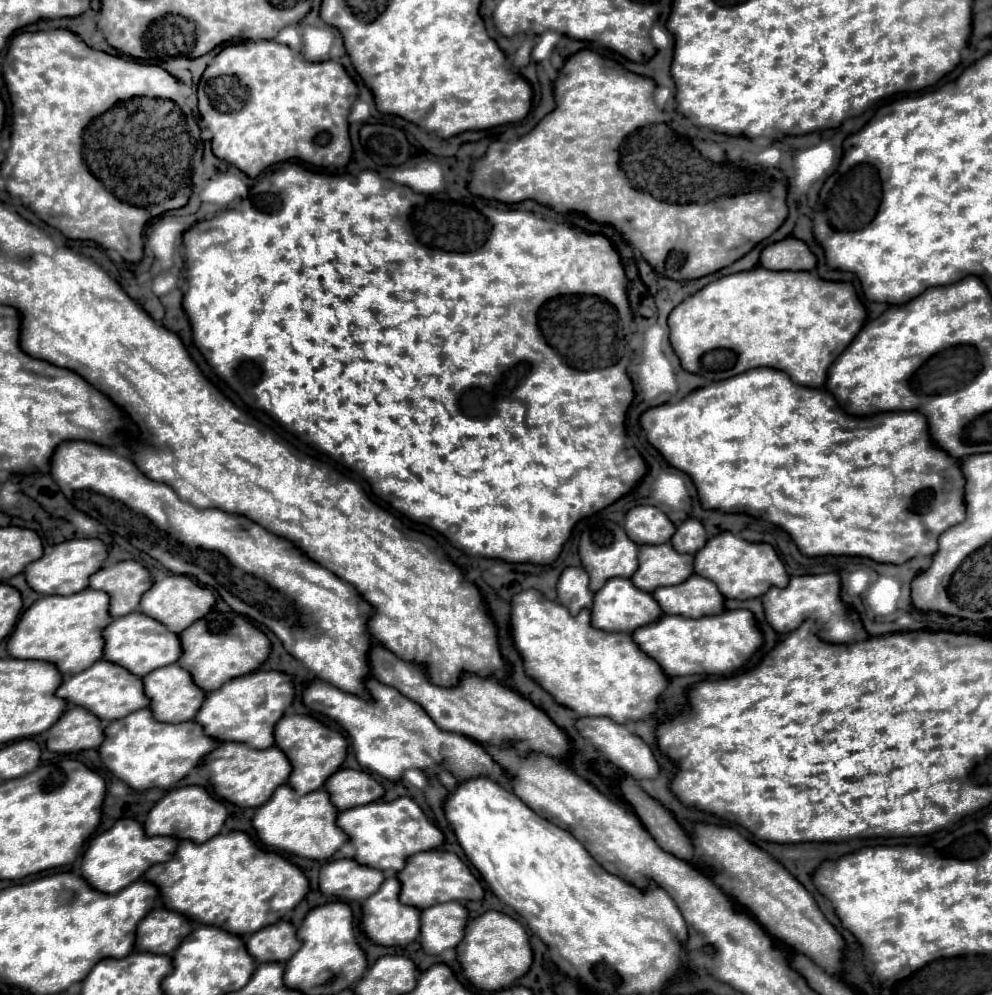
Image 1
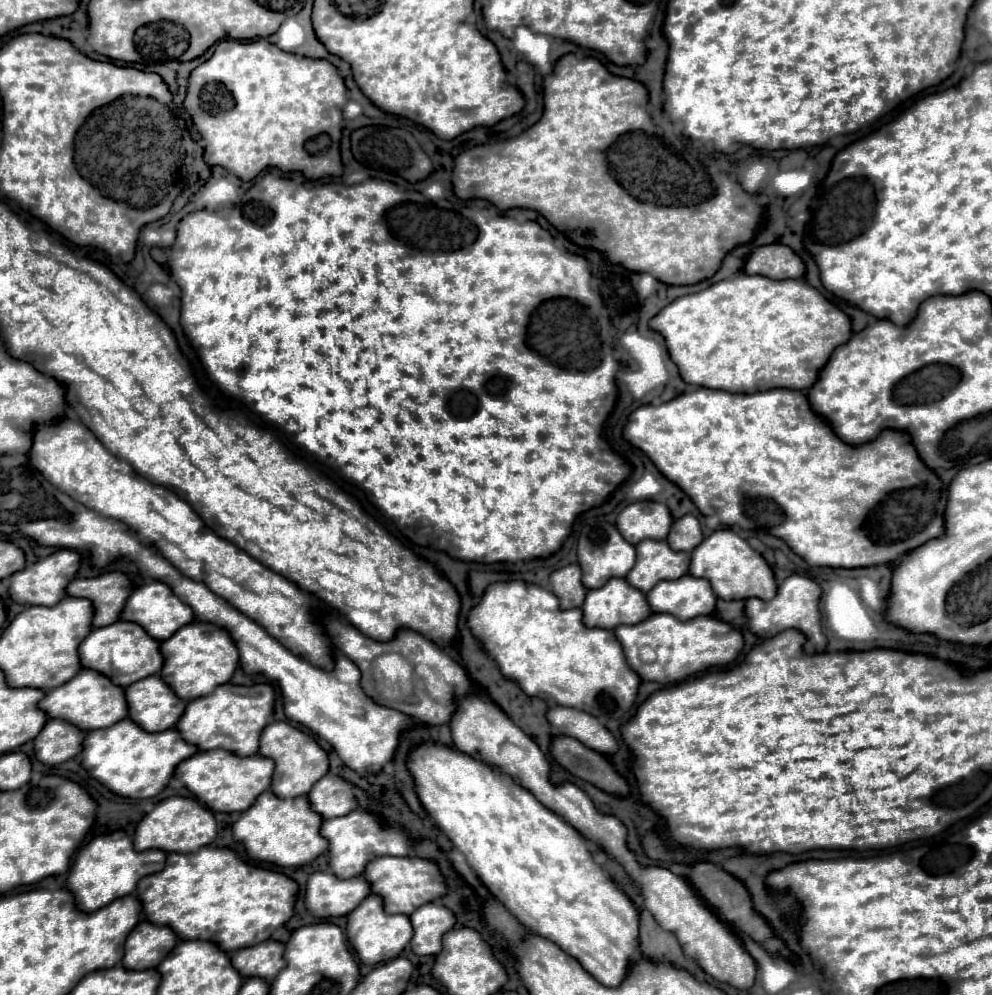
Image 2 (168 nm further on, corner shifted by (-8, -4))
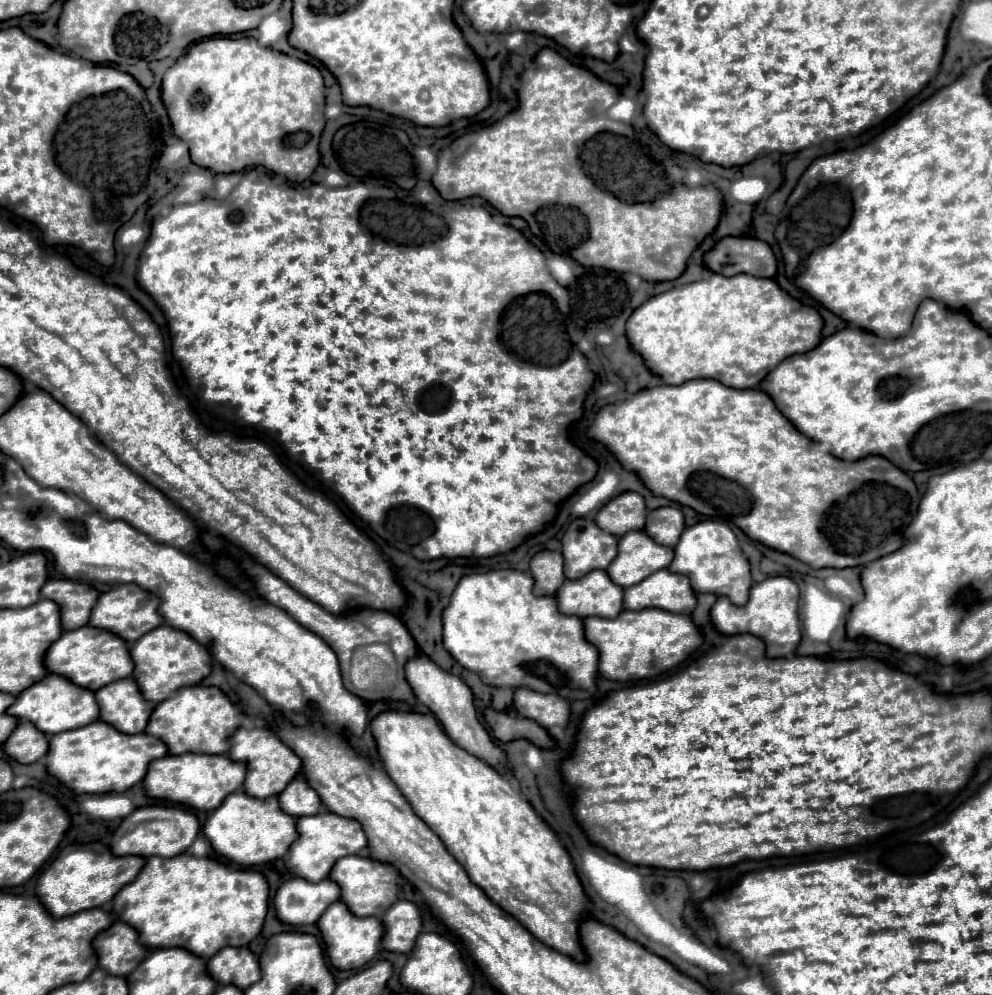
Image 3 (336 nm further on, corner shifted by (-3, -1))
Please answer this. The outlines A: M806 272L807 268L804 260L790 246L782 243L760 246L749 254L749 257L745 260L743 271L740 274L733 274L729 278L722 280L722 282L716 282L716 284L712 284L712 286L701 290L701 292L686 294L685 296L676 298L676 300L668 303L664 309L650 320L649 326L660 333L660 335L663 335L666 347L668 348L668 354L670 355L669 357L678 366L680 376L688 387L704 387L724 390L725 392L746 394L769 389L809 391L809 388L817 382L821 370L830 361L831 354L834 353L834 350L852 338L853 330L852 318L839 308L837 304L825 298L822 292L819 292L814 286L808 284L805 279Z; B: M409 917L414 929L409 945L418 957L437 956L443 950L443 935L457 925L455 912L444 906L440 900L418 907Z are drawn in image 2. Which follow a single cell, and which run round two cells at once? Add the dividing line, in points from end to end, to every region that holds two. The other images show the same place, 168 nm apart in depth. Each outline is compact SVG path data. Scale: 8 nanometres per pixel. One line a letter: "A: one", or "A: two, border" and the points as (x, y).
A: two, border (742, 271), (751, 274), (759, 273), (772, 279), (804, 279)
B: one

